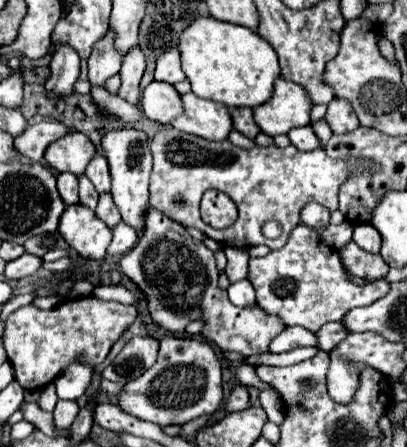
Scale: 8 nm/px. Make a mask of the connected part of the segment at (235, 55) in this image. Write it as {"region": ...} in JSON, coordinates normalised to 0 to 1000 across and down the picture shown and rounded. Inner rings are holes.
{"region":[[[521,36],[482,40],[462,63],[452,63],[437,112],[452,166],[472,188],[472,206],[486,219],[526,224],[560,242],[624,242],[649,233],[668,215],[673,179],[688,170],[683,125],[649,85],[604,58],[541,49]]]}

